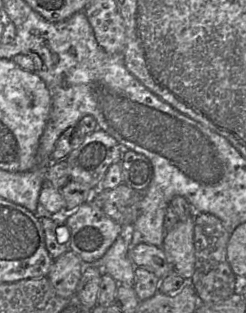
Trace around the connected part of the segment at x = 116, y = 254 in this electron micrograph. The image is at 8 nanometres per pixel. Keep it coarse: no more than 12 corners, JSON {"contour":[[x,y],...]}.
{"contour":[[125,228],[101,259],[102,270],[134,287],[131,228]]}

